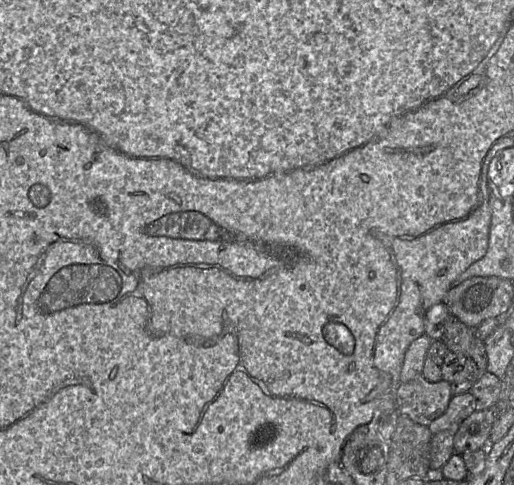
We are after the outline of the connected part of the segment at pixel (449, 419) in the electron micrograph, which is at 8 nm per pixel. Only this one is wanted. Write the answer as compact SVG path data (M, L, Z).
M470 393L460 394L451 398L447 410L428 426L434 435L441 431L456 433L461 423L475 411L475 398Z

